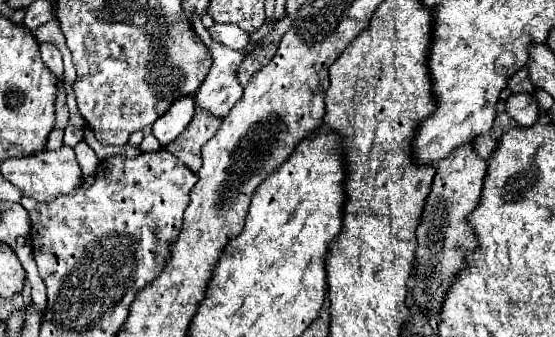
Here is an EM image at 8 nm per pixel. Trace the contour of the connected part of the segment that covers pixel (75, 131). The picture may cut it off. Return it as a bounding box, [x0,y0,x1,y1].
[64,126,84,146]

